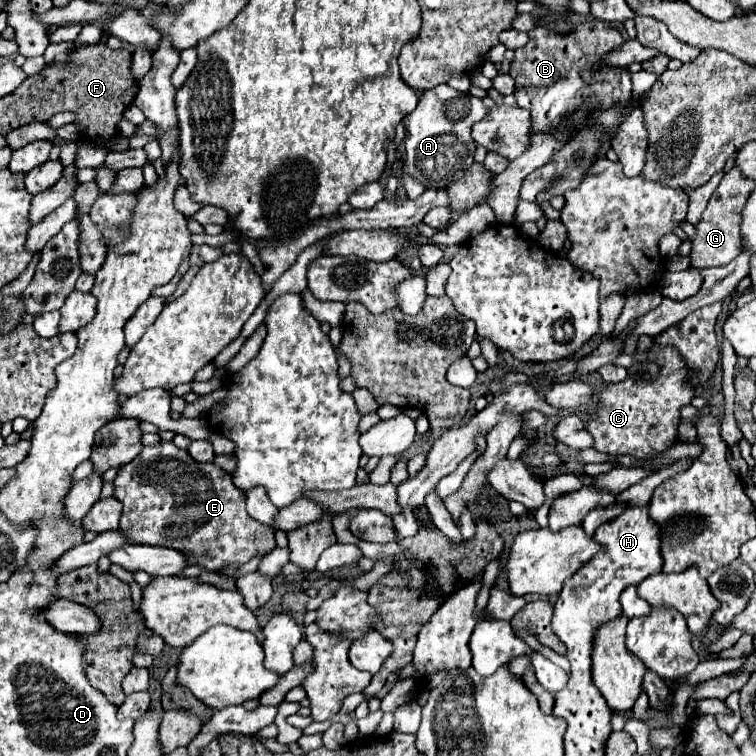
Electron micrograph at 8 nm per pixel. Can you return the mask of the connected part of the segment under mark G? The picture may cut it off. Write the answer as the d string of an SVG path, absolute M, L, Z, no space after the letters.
M733 167L721 179L721 183L715 189L715 193L711 195L699 223L695 225L695 237L691 239L691 253L689 253L691 267L703 269L703 267L727 265L731 259L735 259L741 253L741 235L739 235L741 211L753 189L755 189L755 181L743 179L743 175L739 173L737 167Z

